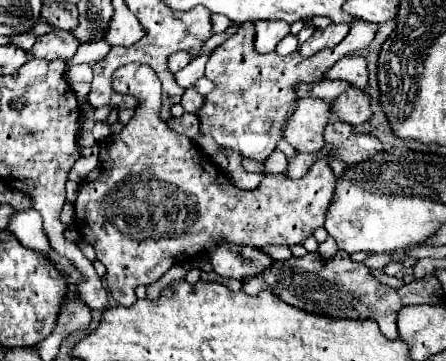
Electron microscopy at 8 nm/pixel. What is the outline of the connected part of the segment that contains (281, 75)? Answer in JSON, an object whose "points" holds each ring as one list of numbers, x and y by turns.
{"points":[[353,20,349,34,345,36,345,40,341,44,337,44,337,48,329,48,329,50,321,50,315,56,303,58,299,52,293,52,289,56,279,56,277,52,269,52,269,54,259,54,253,46,255,40,255,30,253,30,253,22,245,22,241,24,241,28,227,40,223,42,219,48,215,48,215,52,211,54,207,68,205,68,205,76,209,80,215,82,215,90,205,98,203,106,201,106,201,134,211,136,217,144,237,150,241,152,245,158,253,158,253,160,265,160,277,146,277,142,283,138,283,124,287,120,287,116,293,112,295,108,295,92,293,86,297,82,319,82,323,80,323,74,343,56,367,48,377,32,377,24,369,24,367,20]]}

